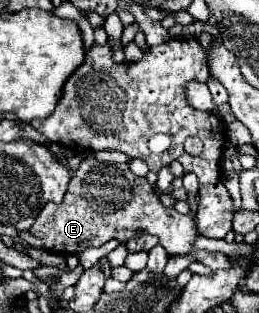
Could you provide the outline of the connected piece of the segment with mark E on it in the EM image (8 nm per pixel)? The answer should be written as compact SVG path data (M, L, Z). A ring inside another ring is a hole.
M86 157L70 179L62 203L46 203L30 233L44 241L44 249L56 255L78 255L84 249L100 247L110 239L128 243L140 233L156 235L170 255L186 255L198 237L198 229L188 215L166 209L144 177L136 177L128 165L104 163Z

